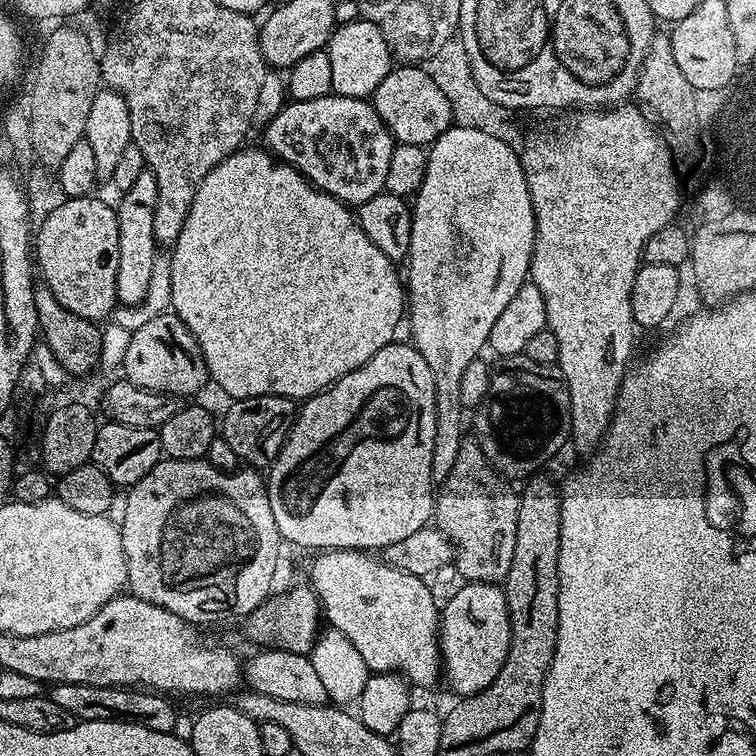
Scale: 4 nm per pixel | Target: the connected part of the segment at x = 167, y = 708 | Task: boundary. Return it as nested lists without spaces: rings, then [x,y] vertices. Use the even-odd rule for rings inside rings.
[[[54,684],[50,695],[58,706],[70,710],[81,720],[126,720],[129,724],[141,724],[150,730],[175,733],[178,717],[173,701],[155,690],[130,688],[95,688],[89,684]],[[169,700],[169,701],[168,701]]]

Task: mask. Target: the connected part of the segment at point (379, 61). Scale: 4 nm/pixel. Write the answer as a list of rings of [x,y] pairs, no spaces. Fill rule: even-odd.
[[[363,18],[333,28],[326,51],[330,58],[333,93],[346,98],[363,100],[371,97],[378,90],[378,82],[382,82],[394,67],[394,57],[386,38],[382,38],[382,30]]]

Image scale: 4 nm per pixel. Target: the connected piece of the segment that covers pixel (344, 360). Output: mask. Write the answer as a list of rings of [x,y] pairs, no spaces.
[[[241,147],[218,162],[218,166],[214,166],[214,170],[202,178],[198,194],[194,194],[190,214],[186,214],[186,226],[182,226],[182,234],[178,234],[176,243],[170,248],[172,265],[166,274],[168,292],[172,295],[170,308],[178,318],[182,318],[189,334],[198,342],[211,383],[216,383],[228,398],[245,400],[255,396],[286,396],[289,400],[303,402],[370,362],[378,350],[397,339],[396,331],[400,324],[402,328],[406,316],[406,288],[401,273],[400,276],[396,273],[397,265],[386,258],[386,254],[382,254],[382,250],[378,250],[370,238],[366,238],[366,230],[362,230],[357,213],[349,205],[315,188],[299,170],[263,147],[248,147]]]

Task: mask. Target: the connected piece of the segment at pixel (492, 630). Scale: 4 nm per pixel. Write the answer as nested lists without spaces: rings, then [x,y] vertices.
[[[471,582],[461,583],[461,588],[449,598],[443,601],[442,611],[438,616],[438,635],[440,638],[440,658],[442,661],[442,676],[457,693],[457,697],[473,696],[486,686],[490,686],[498,678],[498,670],[508,657],[510,650],[510,610],[508,598],[504,595],[504,589],[500,584],[474,584]]]

